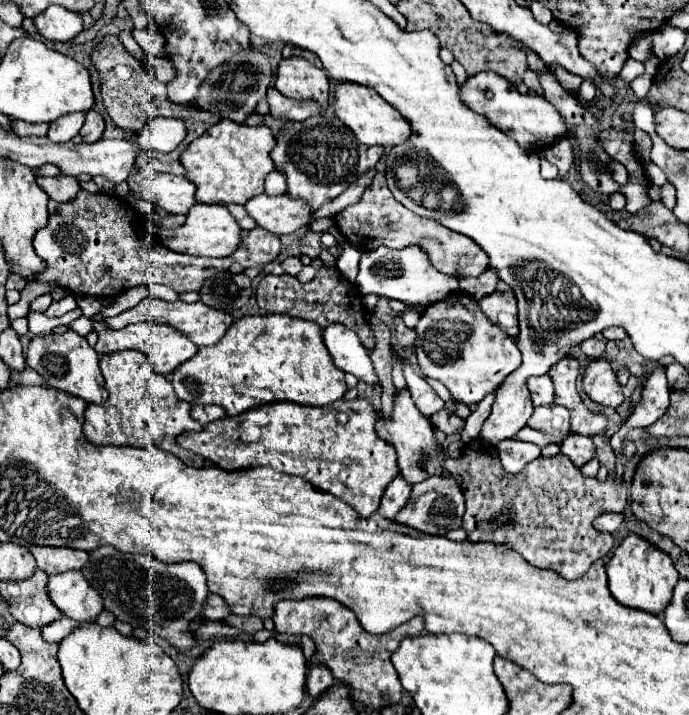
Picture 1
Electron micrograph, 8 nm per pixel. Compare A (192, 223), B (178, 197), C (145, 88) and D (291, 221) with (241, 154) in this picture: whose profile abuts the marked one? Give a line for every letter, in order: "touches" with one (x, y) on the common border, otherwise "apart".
A: touches (211, 202)
B: touches (194, 186)
C: touches (206, 129)
D: touches (252, 197)

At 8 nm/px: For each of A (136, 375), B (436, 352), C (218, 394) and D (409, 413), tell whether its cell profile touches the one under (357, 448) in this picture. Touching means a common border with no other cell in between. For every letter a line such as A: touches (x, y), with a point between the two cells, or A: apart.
A: touches (188, 449)
B: apart
C: touches (275, 402)
D: touches (389, 443)

